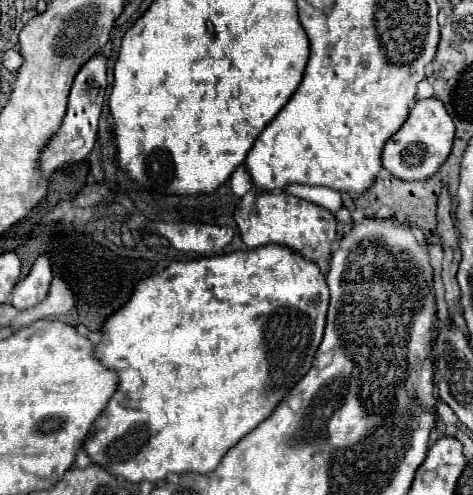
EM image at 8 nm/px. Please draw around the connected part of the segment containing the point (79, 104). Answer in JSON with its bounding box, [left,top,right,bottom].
[40,54,108,178]

